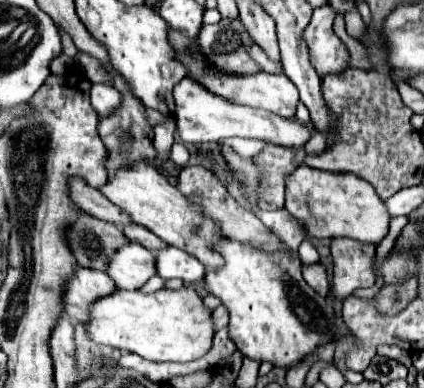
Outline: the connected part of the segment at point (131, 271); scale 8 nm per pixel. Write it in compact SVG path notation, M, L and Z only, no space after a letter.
M125 243L107 263L107 275L119 289L141 289L155 275L153 251L139 243Z

